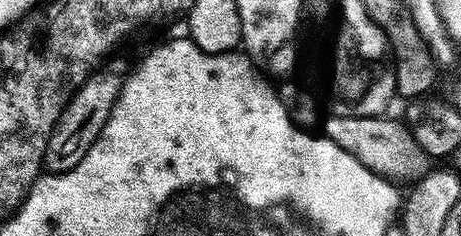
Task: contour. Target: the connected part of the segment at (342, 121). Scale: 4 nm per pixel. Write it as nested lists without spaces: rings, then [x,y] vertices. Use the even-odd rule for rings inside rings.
[[[340,111],[336,117],[322,122],[322,136],[328,137],[350,153],[354,153],[359,161],[365,163],[373,172],[388,179],[411,177],[415,179],[428,168],[429,158],[419,144],[415,142],[414,132],[407,129],[399,121],[390,121],[390,116],[382,117],[354,117],[349,112]]]

